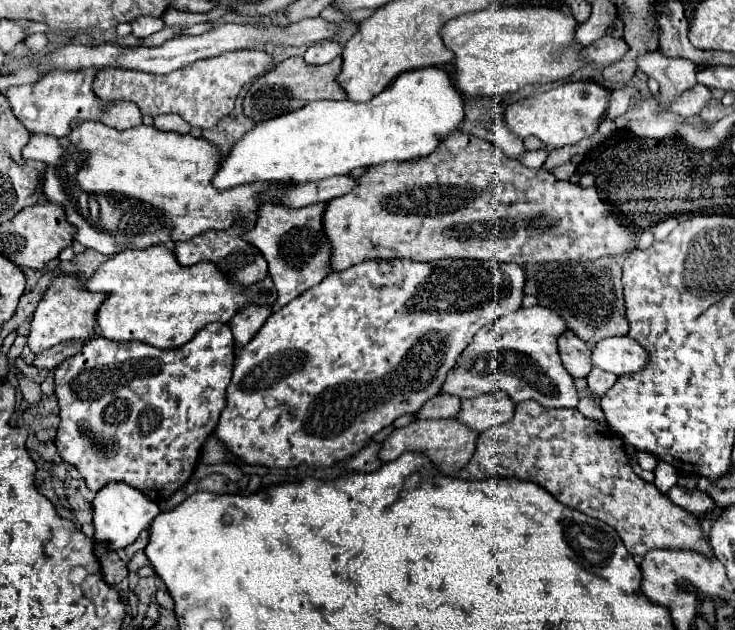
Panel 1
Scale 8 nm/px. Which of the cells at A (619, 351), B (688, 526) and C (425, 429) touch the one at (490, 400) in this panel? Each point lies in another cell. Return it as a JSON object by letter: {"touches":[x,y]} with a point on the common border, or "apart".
{"A":"apart","B":{"touches":[501,424]},"C":{"touches":[467,427]}}

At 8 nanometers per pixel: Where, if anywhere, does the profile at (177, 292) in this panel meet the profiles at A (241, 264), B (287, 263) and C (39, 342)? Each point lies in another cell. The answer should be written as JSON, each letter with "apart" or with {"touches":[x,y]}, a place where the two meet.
{"A":{"touches":[193,264]},"B":{"touches":[275,289]},"C":{"touches":[100,302]}}

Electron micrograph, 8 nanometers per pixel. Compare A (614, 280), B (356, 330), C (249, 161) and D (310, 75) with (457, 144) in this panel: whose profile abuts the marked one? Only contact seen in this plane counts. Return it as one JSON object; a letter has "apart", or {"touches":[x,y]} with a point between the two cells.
{"A":{"touches":[569,261]},"B":{"touches":[430,260]},"C":{"touches":[420,156]},"D":"apart"}

